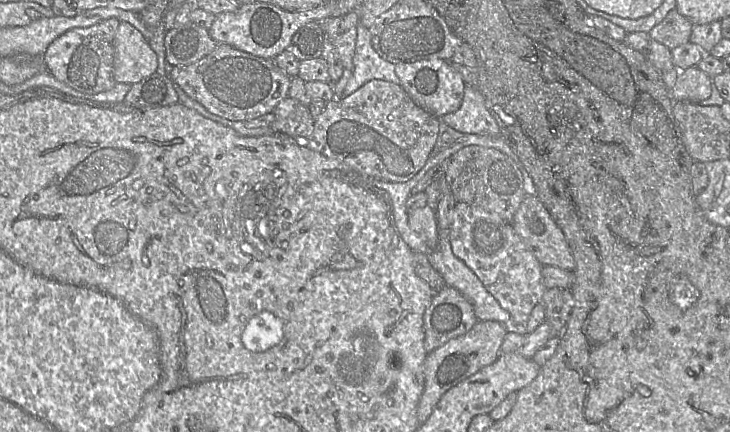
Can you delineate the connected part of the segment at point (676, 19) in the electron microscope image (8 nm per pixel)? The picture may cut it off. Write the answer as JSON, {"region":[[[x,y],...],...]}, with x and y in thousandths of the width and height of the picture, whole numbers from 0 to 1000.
{"region":[[[923,21],[888,76],[897,95],[922,116],[945,97],[949,63],[944,44]]]}

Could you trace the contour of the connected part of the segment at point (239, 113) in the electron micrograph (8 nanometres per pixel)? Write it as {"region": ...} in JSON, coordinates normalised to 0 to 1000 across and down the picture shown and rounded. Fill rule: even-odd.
{"region":[[[307,100],[299,102],[288,125],[267,146],[233,157],[230,176],[238,197],[247,201],[260,227],[293,266],[329,282],[371,262],[384,234],[395,225],[400,185],[379,153],[375,137],[353,132]]]}

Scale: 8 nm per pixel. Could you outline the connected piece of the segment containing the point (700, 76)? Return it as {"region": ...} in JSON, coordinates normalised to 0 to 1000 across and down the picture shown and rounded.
{"region":[[[956,155],[930,164],[919,222],[925,236],[956,238],[970,229],[975,215],[975,181]]]}

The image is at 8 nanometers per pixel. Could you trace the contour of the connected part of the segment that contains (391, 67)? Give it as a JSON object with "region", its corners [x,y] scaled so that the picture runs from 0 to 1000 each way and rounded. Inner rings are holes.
{"region":[[[490,53],[488,113],[484,132],[482,178],[477,188],[470,225],[473,227],[508,185],[526,185],[549,197],[542,174],[541,150],[519,130],[511,111],[505,67]]]}

